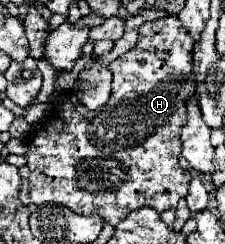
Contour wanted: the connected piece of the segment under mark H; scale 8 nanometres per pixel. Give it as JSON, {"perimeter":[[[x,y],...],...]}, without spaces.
{"perimeter":[[[176,16],[142,24],[138,44],[110,64],[114,74],[112,94],[102,110],[90,112],[82,104],[72,104],[70,98],[50,122],[32,132],[26,154],[32,204],[56,202],[68,206],[76,214],[98,214],[112,226],[142,206],[150,206],[158,212],[174,210],[178,200],[186,196],[188,182],[192,178],[190,172],[182,170],[178,164],[182,150],[178,130],[182,124],[186,124],[186,98],[194,94],[192,48],[194,38],[182,30],[182,24]]]}

